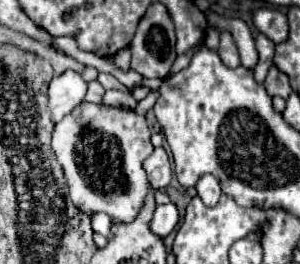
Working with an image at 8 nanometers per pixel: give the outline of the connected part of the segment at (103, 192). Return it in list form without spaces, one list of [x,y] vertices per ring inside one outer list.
[[[82,101],[72,113],[68,113],[60,123],[54,125],[52,149],[64,169],[70,199],[82,213],[86,213],[88,217],[94,217],[96,213],[108,213],[118,223],[132,223],[138,217],[138,207],[142,207],[142,199],[146,199],[150,189],[142,161],[154,151],[150,143],[150,129],[142,115],[130,109]]]

